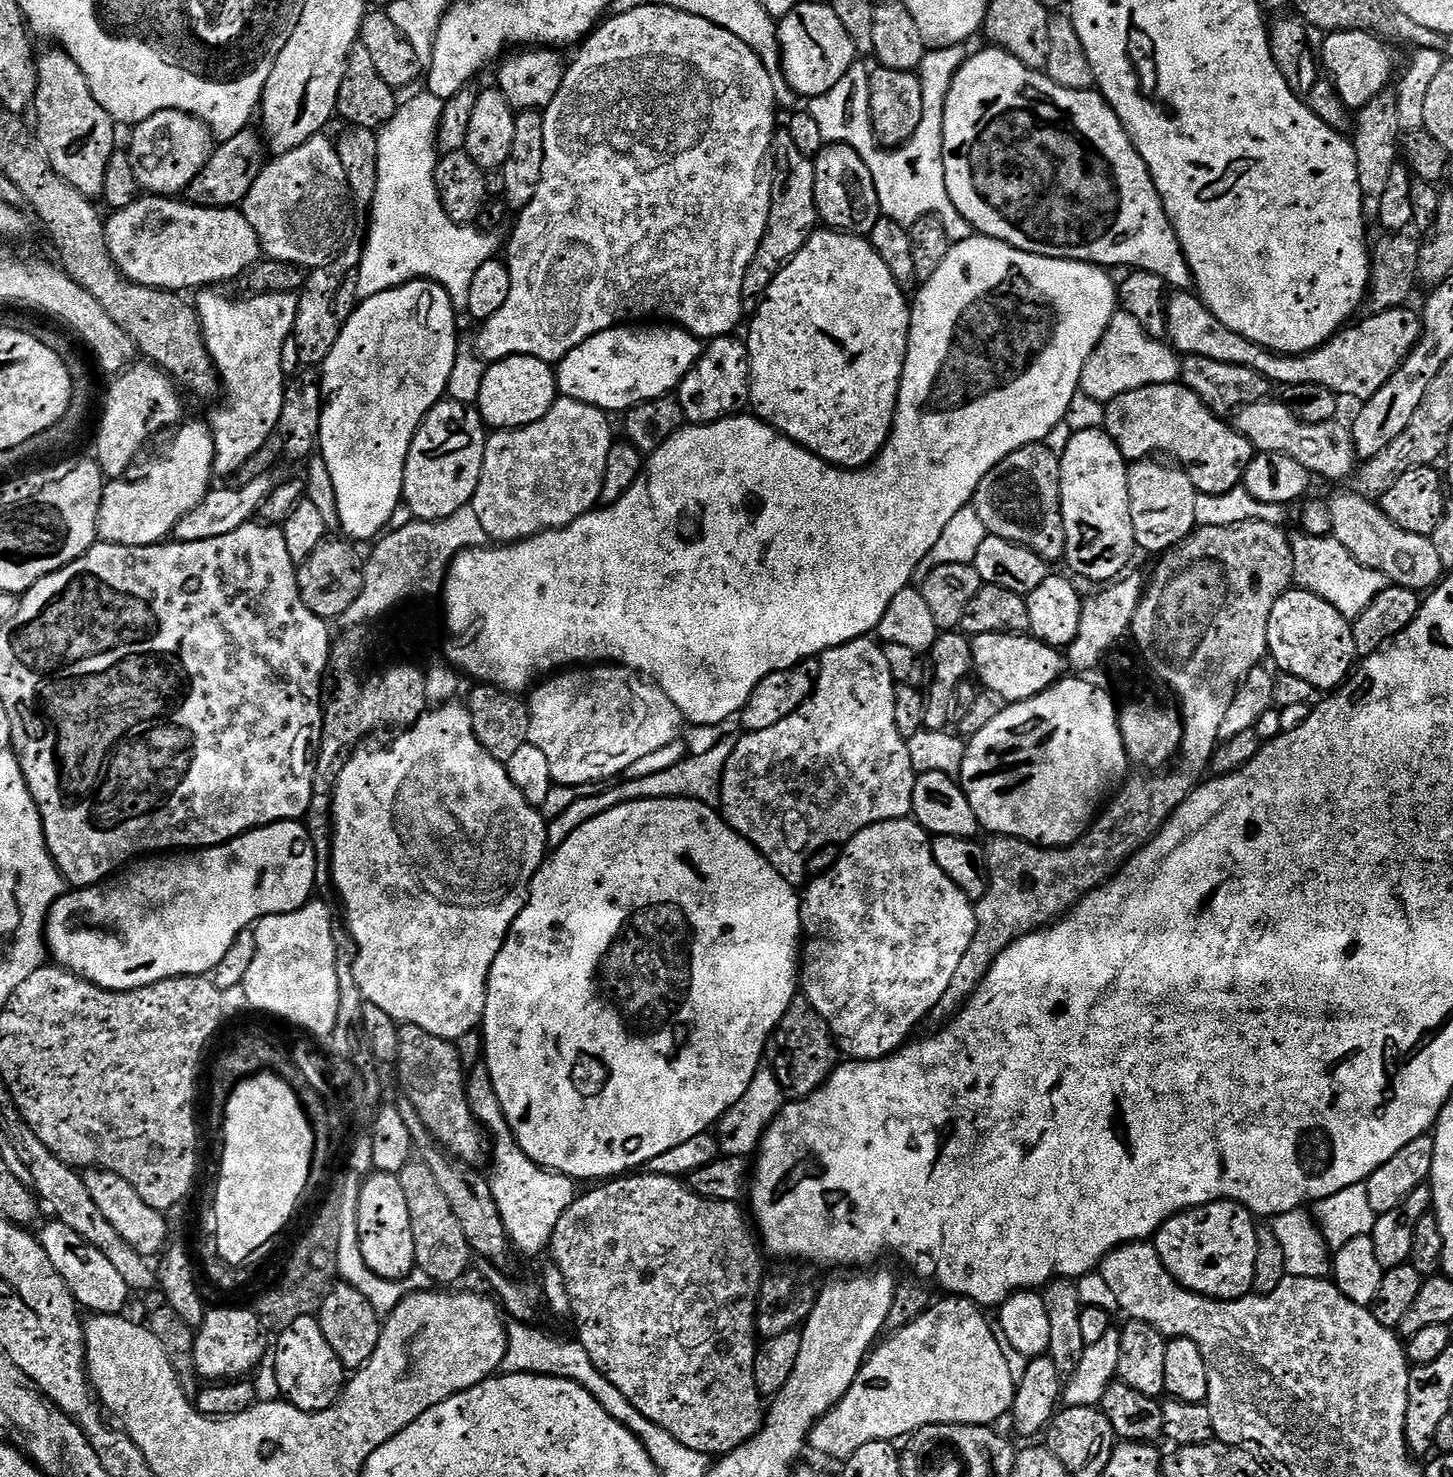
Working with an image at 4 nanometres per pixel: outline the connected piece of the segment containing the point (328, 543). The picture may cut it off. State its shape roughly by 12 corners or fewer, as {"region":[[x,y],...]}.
{"region":[[325,538],[296,570],[302,602],[329,622],[362,594],[362,556]]}

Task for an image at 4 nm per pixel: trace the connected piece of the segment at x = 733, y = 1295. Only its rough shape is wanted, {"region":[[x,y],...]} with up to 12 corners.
{"region":[[674,1176],[577,1195],[551,1259],[578,1343],[682,1446],[728,1455],[765,1257]]}

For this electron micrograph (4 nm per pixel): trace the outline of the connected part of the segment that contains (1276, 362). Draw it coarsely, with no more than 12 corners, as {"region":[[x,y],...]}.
{"region":[[1173,291],[1167,343],[1246,366],[1272,386],[1378,394],[1422,331],[1411,307],[1365,315],[1285,356]]}

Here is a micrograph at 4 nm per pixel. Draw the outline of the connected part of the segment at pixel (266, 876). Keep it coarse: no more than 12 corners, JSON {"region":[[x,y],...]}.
{"region":[[307,827],[137,859],[44,921],[111,992],[202,976],[313,899]]}

